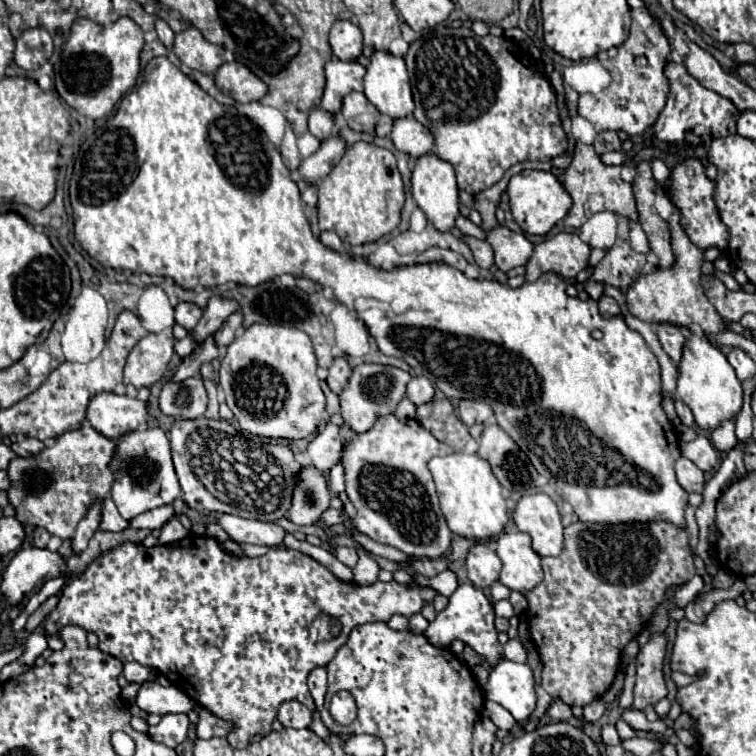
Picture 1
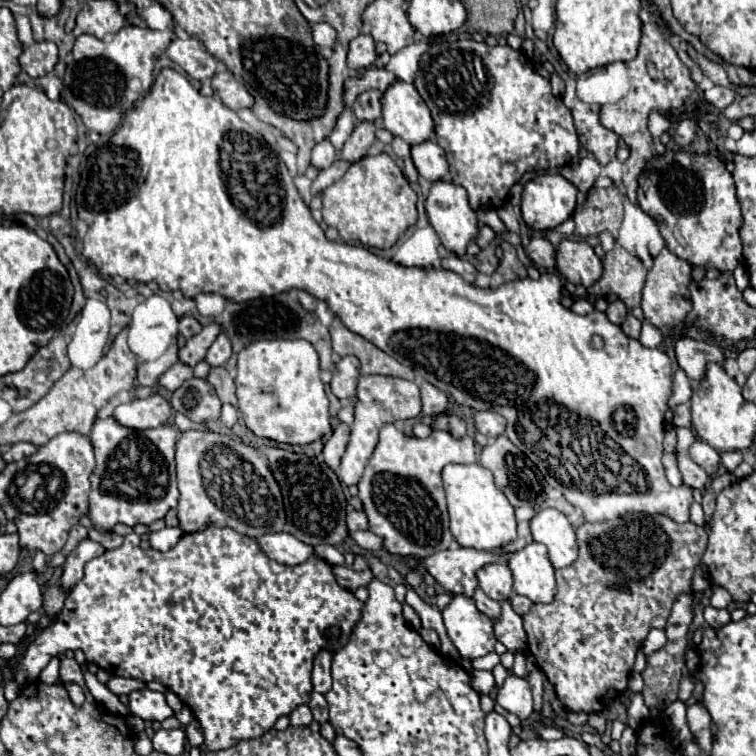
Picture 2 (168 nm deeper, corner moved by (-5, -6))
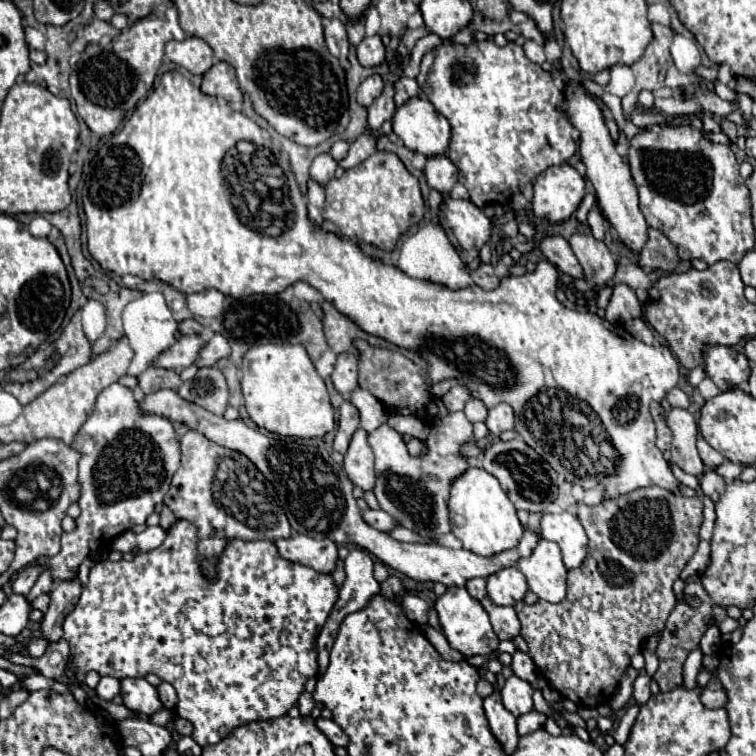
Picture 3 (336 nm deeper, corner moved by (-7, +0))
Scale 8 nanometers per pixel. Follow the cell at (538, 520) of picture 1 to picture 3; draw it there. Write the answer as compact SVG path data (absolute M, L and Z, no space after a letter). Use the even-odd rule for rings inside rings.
M570 512L560 514L542 514L540 520L540 536L546 540L552 540L560 546L564 566L578 568L586 558L588 538L586 532L576 516Z

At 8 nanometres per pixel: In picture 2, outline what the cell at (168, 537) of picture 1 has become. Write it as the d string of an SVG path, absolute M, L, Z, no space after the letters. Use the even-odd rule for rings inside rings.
M162 528L162 530L158 530L158 532L150 532L150 538L148 538L148 542L150 542L150 548L152 550L160 550L160 552L166 552L166 550L170 550L178 540L180 540L180 536L182 536L184 532L180 530L180 528Z

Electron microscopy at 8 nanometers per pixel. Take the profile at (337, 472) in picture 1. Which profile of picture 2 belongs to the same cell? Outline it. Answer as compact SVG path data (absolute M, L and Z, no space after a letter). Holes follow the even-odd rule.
M362 376L358 380L358 390L356 390L358 402L356 402L356 418L352 424L352 434L348 448L342 456L340 464L340 474L338 478L346 484L358 484L364 472L366 462L370 460L376 442L378 442L378 430L386 422L398 422L398 420L408 420L416 418L420 414L422 402L420 402L420 388L414 382L402 380L402 378L380 378L380 376Z

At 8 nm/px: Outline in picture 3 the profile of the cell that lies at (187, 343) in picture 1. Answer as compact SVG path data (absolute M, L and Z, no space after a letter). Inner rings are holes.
M148 368L142 372L142 376L138 376L138 382L144 394L156 392L160 388L176 388L176 384L182 384L180 376L174 370L166 368Z

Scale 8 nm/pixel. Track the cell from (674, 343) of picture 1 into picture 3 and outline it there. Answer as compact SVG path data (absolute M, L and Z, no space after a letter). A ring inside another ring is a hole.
M704 344L702 360L706 376L720 388L726 390L730 384L740 386L750 376L748 358L734 348L720 346L720 344Z

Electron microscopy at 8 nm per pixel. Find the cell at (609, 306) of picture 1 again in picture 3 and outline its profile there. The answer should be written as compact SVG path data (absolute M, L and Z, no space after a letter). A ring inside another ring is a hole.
M616 284L610 304L606 308L606 320L610 320L610 324L624 324L640 316L642 316L642 306L634 290L628 288L626 284Z

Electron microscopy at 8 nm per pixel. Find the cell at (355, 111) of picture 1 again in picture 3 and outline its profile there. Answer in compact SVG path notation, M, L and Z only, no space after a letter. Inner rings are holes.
M374 74L374 76L366 78L366 80L358 86L356 100L358 100L360 106L368 108L368 106L382 94L382 90L384 90L384 80L382 80L378 74Z

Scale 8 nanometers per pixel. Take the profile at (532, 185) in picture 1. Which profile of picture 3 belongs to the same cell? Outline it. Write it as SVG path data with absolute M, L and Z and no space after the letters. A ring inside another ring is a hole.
M570 164L550 166L534 182L532 212L536 218L562 222L570 218L586 194L584 178Z

